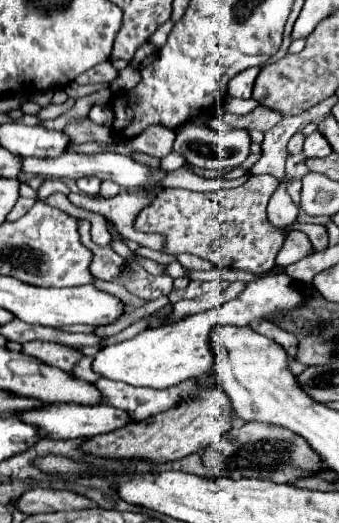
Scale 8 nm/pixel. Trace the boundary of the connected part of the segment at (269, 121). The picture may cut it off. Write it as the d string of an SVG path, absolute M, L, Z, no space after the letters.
M259 105L255 111L247 115L225 115L225 123L237 129L257 129L261 133L269 131L273 125L277 125L283 119L281 113L275 113L269 107Z

